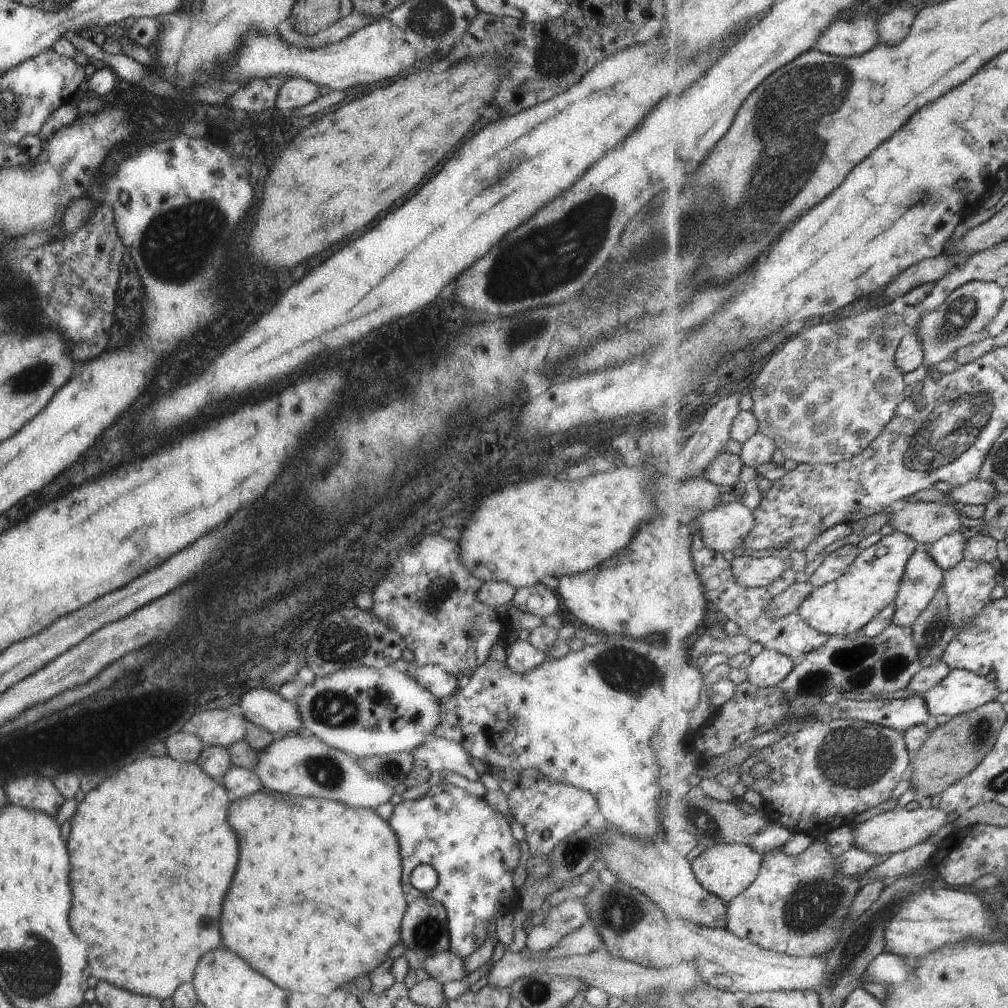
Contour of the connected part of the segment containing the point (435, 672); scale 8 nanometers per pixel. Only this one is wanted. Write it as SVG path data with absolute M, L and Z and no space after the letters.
M439 665L409 666L406 670L411 678L415 678L417 684L431 692L438 700L446 699L461 683L451 673L446 673Z

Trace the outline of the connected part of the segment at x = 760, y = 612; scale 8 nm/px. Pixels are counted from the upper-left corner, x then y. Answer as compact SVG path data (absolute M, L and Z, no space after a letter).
M688 515L685 518L692 530L692 555L702 585L706 589L709 604L723 612L727 619L736 620L737 626L739 626L739 630L743 632L743 635L747 635L753 642L761 643L765 649L773 649L790 656L794 661L803 659L810 652L829 642L831 637L828 634L823 634L811 628L811 625L807 624L807 621L803 620L798 612L778 619L772 617L768 613L768 608L774 596L769 594L769 590L765 587L751 589L741 586L738 580L735 580L730 561L723 558L721 551L710 549L706 545L701 529L692 516Z

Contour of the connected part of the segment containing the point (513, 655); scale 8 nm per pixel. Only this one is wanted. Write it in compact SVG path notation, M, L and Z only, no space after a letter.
M517 638L505 643L505 651L504 663L516 673L527 672L539 666L547 658L546 653L529 644L529 641Z

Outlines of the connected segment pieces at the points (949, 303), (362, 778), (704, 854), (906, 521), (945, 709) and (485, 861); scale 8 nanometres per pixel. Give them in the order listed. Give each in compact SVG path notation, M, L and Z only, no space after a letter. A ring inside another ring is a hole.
M971 281L952 292L938 311L923 313L923 317L916 326L913 334L919 337L924 348L924 366L933 367L949 358L956 360L955 352L969 344L981 343L989 338L985 326L999 314L1001 306L1005 304L1004 288L998 283L989 281Z
M311 734L285 735L279 740L273 740L256 754L252 771L259 778L263 788L269 791L296 797L331 799L353 808L375 810L379 804L387 802L394 794L394 786L385 783L383 778L378 779L365 772L357 765L356 760L356 757L327 746Z
M741 843L713 845L707 850L699 850L691 857L692 869L697 880L709 891L730 904L735 897L743 894L758 878L763 855L753 847Z
M914 501L891 514L889 525L918 540L922 545L932 545L944 536L961 530L961 514L943 503Z
M955 669L922 697L931 715L954 717L997 700L999 692L996 680L987 682L985 677L967 669Z
M439 782L430 786L423 796L396 804L387 824L397 836L400 863L403 868L401 876L403 892L409 894L411 898L429 896L439 901L446 910L448 950L460 959L470 959L473 952L486 939L493 920L503 912L519 908L518 889L511 886L511 874L519 864L517 858L522 850L517 847L518 842L513 839L507 820L499 812L489 808L483 797L469 795L459 787ZM418 864L429 864L438 874L436 886L429 892L419 891L409 883L409 874L413 866Z

